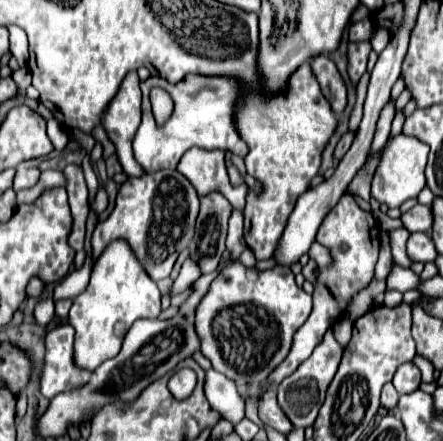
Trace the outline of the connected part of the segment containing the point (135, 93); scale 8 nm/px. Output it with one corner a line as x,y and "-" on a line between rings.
129,72
103,118
105,130
117,148
119,162
129,176
141,176
141,166
137,164
131,152
131,142
133,142
139,122
141,122
139,76
137,72

